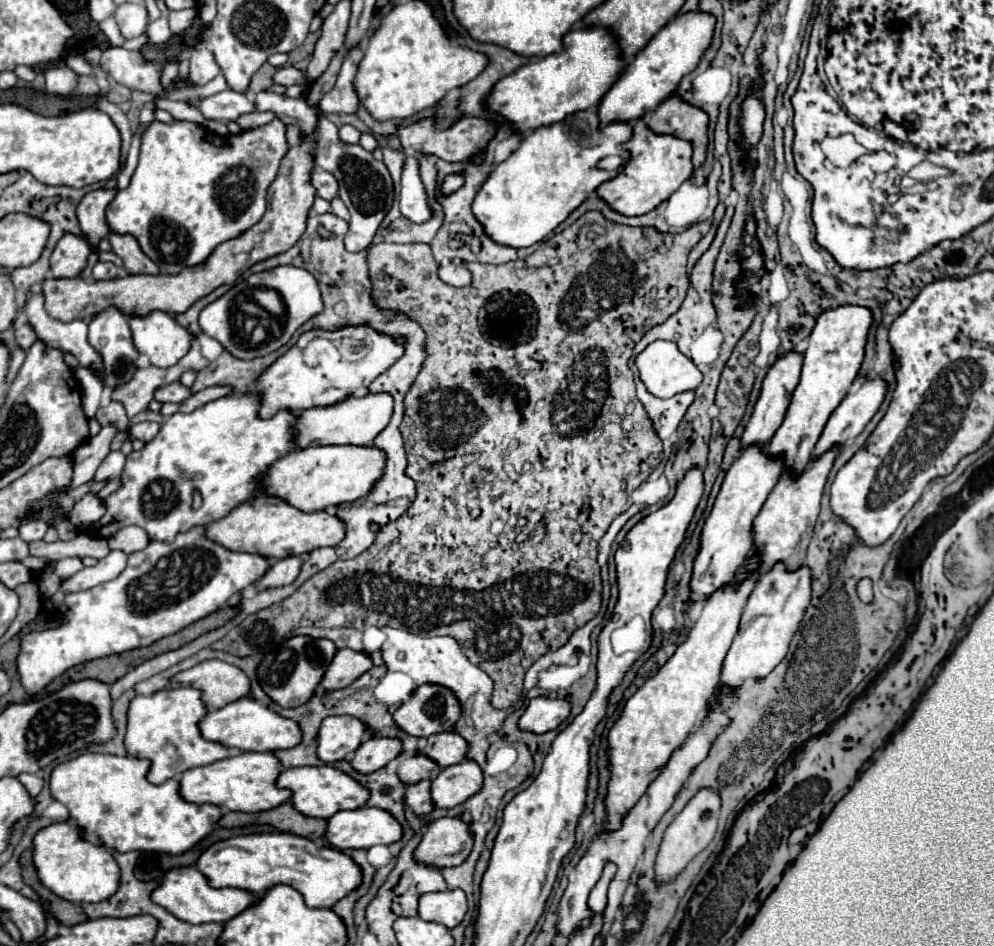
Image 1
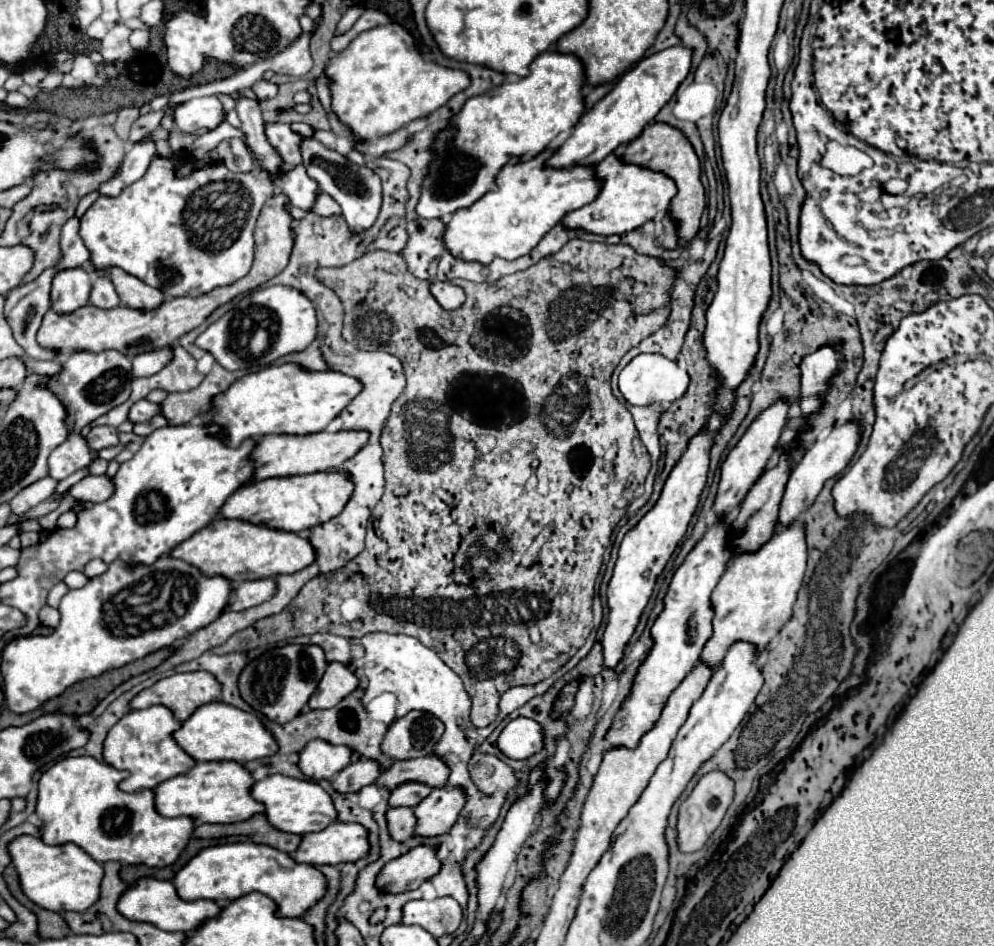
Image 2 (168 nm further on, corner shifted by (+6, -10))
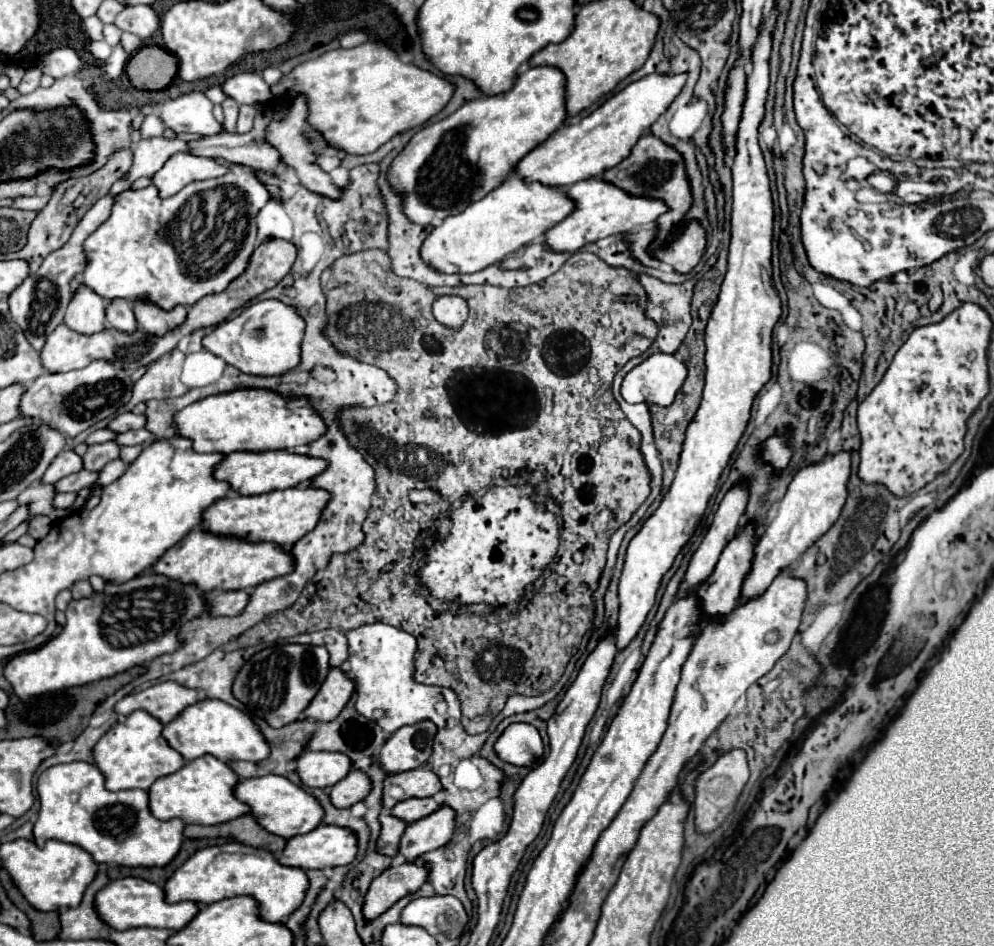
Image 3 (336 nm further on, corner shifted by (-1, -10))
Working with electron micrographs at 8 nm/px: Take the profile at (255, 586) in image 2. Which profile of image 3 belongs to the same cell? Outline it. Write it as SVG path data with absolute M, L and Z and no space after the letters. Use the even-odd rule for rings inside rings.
M247 590L217 592L211 596L209 600L211 606L207 608L207 612L211 612L211 616L237 616L247 606L247 600L249 600Z

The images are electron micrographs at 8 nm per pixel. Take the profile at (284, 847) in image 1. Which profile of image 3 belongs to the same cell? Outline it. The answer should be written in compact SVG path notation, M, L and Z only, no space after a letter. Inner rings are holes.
M225 842L221 846L211 846L197 850L175 874L165 882L165 902L195 902L211 904L231 896L253 896L259 906L259 914L265 922L285 922L291 912L295 912L307 892L309 880L303 870L281 866L275 856L267 850L255 850L241 842Z

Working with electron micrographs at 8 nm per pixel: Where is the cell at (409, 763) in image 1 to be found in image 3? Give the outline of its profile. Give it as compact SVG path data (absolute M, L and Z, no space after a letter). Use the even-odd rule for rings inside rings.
M409 798L393 806L391 814L403 820L405 824L411 824L415 820L421 820L429 814L433 814L439 808L439 804L433 798Z

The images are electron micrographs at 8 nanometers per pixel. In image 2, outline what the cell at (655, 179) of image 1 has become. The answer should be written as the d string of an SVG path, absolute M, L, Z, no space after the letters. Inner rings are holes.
M614 152L596 166L596 174L604 180L598 198L570 212L562 220L568 228L584 228L602 236L624 234L628 230L640 228L660 210L668 210L672 198L676 196L676 184L672 182L672 178L668 178L668 174L656 174L656 170L644 170L644 166L624 166L624 162L620 162L620 156Z

